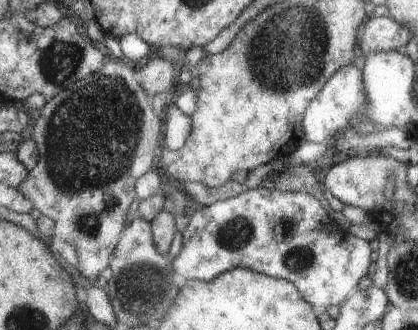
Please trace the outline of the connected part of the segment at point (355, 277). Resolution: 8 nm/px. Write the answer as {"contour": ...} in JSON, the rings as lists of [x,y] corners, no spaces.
{"contour":[[[264,185],[206,207],[196,206],[191,216],[189,228],[181,232],[182,249],[171,259],[173,273],[185,279],[211,282],[228,270],[247,268],[271,278],[292,282],[312,308],[320,312],[327,306],[341,304],[372,268],[373,252],[368,242],[331,226],[327,222],[327,210],[314,194],[275,190]]]}

